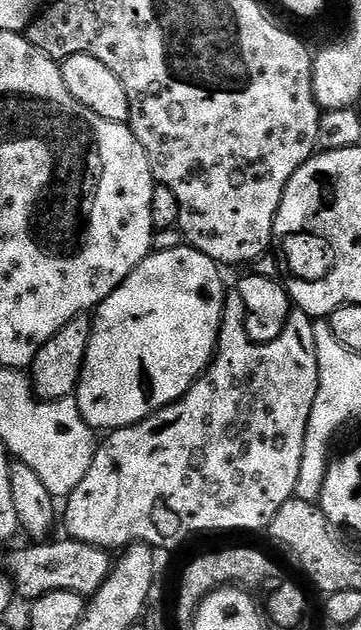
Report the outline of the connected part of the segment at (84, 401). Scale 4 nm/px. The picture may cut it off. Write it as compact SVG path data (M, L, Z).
M180 245L168 251L156 251L143 259L141 265L137 265L137 269L133 269L133 273L129 273L129 277L125 277L123 284L113 293L109 293L109 297L105 297L105 301L95 308L91 321L89 345L85 353L83 368L79 374L79 385L75 389L73 398L75 404L81 409L81 417L85 417L85 421L96 432L110 433L118 431L120 427L128 427L143 419L148 419L153 412L159 411L171 403L176 403L203 376L203 372L215 358L215 347L219 343L219 326L223 320L225 290L223 291L223 279L219 276L218 266L220 267L220 264L208 252L198 251L197 248L190 245Z

